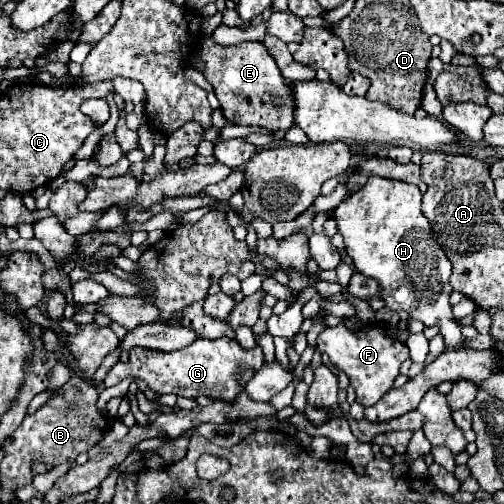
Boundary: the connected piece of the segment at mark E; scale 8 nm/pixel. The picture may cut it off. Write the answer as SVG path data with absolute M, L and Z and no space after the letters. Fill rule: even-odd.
M205 35L201 40L199 55L206 64L204 76L212 84L214 94L220 100L220 110L228 122L262 126L268 130L288 130L294 126L294 96L262 42L222 46L211 35Z

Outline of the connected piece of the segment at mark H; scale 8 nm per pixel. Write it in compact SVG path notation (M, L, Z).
M372 176L356 194L340 202L334 210L334 220L356 272L378 282L378 298L384 306L394 312L406 310L412 318L424 322L424 326L440 324L446 348L458 350L462 334L452 318L452 306L448 302L452 294L448 284L452 266L444 250L438 246L420 204L422 192L418 186Z

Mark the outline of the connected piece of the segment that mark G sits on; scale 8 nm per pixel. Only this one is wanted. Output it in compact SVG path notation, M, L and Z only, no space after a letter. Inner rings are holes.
M198 338L194 344L190 344L186 350L172 350L172 352L160 352L160 350L142 350L134 348L130 350L128 362L118 362L106 376L104 386L114 386L124 378L140 378L146 382L146 386L156 394L176 394L184 398L224 398L234 400L240 394L240 384L234 378L234 372L242 368L254 368L260 370L264 364L264 354L260 346L254 346L250 350L244 350L236 340L218 338L218 340L206 340Z

